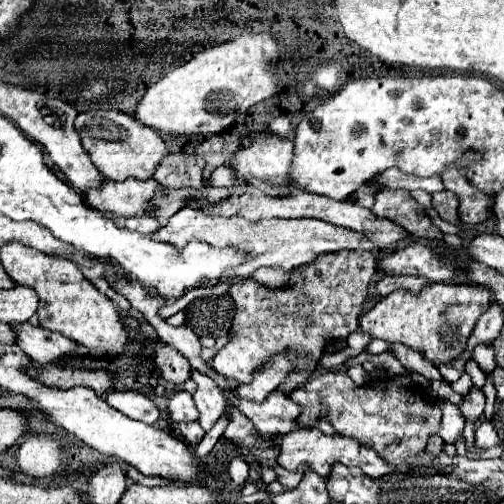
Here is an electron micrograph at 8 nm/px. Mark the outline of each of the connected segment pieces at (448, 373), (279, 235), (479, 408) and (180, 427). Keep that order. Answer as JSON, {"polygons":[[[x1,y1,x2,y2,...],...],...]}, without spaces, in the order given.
{"polygons":[[[457,357,455,361,451,361,451,363,447,363,447,365,439,365,437,369,441,369,441,377,445,379,445,381,457,381,459,377,457,375,461,375,461,371,463,371,463,363,465,363,465,357]],[[185,205,179,209,157,233,153,233,159,241,169,241,177,247,183,247,191,239,207,241,213,247,239,247,249,251,247,261,237,269,235,273,227,273,223,279,243,279,249,273,253,273,261,265,281,265,283,269,299,267,305,263,311,263,311,259,317,259,323,253,335,253,343,249,357,249,363,245,365,235,361,231,351,231,347,227,339,227,321,219,261,219,261,221,245,221,241,215,233,217,209,217,201,209]],[[471,387,467,395,463,395,463,401,457,405,461,415,467,423,475,423,485,408,485,395,479,387]],[[179,421,177,423,177,431,179,431,179,437,183,441,187,441,189,445,197,445,203,439,203,435,205,435,205,431,201,429,201,425,197,421,191,421,191,423]]]}

